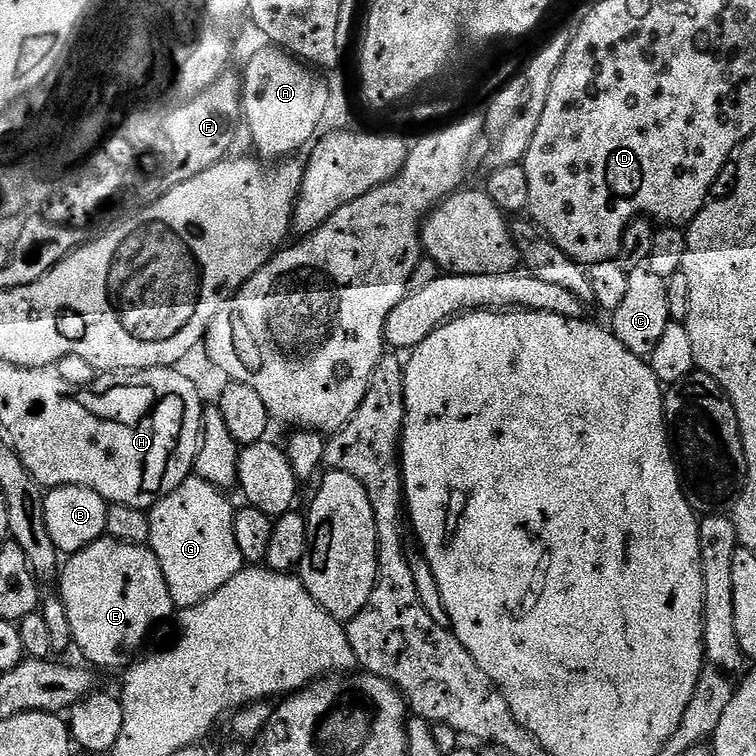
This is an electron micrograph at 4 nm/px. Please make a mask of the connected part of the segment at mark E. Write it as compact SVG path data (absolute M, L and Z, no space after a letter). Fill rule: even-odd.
M101 538L65 560L58 572L58 595L70 618L73 645L80 647L89 665L118 667L124 660L124 648L138 647L159 620L174 612L162 566L145 545Z

